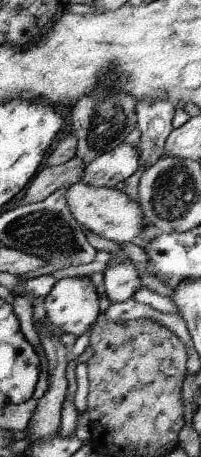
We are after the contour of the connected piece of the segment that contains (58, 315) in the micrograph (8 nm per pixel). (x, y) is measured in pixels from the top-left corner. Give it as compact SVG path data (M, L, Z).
M88 275L59 279L44 297L48 322L57 334L79 336L99 317L98 300Z

